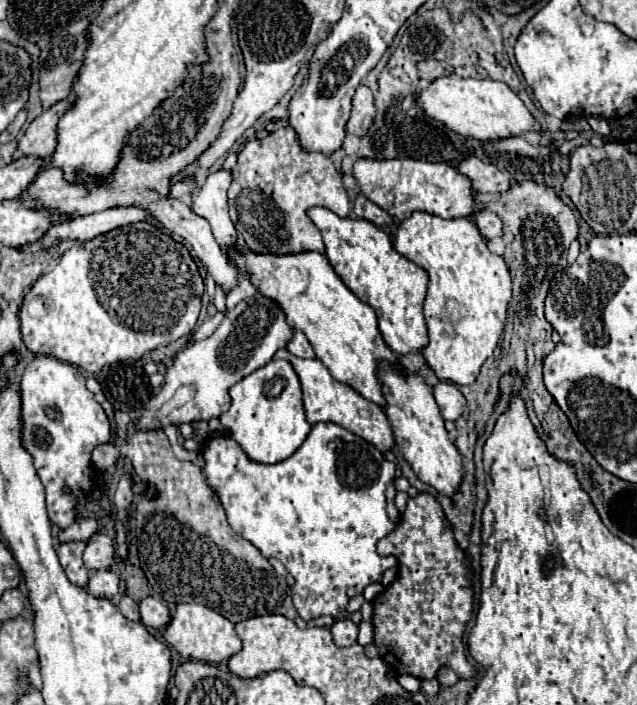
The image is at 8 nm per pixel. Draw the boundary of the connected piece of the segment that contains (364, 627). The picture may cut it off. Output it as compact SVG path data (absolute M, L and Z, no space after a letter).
M361 621L359 623L359 639L357 643L359 645L369 645L373 641L373 627L369 621Z

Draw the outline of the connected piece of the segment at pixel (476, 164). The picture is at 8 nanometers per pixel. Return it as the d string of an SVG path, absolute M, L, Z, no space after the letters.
M467 157L459 163L457 171L471 179L473 193L503 193L511 187L511 173L497 169L493 163L479 159L479 157Z

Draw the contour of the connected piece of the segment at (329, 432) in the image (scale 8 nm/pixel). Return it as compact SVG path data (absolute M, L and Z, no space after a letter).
M313 425L303 445L291 457L271 465L249 459L241 445L227 433L209 437L203 443L203 459L203 477L219 495L233 531L255 545L263 557L279 559L295 577L291 597L297 613L305 621L321 615L335 619L345 617L345 607L351 597L361 595L369 583L381 583L383 573L397 567L395 557L381 557L375 549L377 541L389 535L397 525L397 515L393 515L397 513L393 507L395 463L387 461L377 447L341 425Z

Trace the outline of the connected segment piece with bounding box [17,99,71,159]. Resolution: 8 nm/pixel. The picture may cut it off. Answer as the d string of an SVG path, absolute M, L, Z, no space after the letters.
M71 99L59 101L57 105L43 111L39 117L35 117L31 121L31 125L27 127L27 131L23 133L23 137L17 143L17 149L21 151L21 155L49 159L49 155L51 155L51 151L55 151L55 143L57 143L57 135L55 135L57 121L61 119L63 111L67 111L67 107L71 107Z

